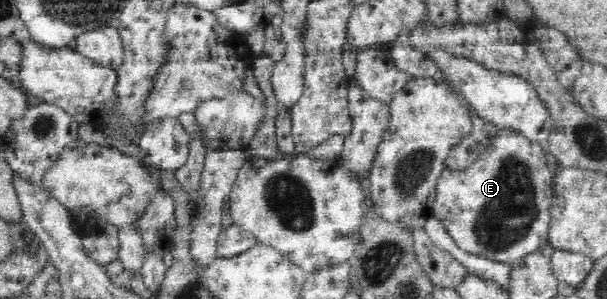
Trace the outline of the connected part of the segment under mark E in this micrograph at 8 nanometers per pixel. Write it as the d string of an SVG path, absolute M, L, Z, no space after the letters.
M510 129L500 132L502 137L494 145L494 151L477 165L464 172L450 173L445 169L442 180L438 183L437 196L432 208L434 215L442 220L456 244L464 251L497 262L514 264L551 245L549 229L554 176L550 174L552 171L548 168L545 159L546 148L543 144Z

